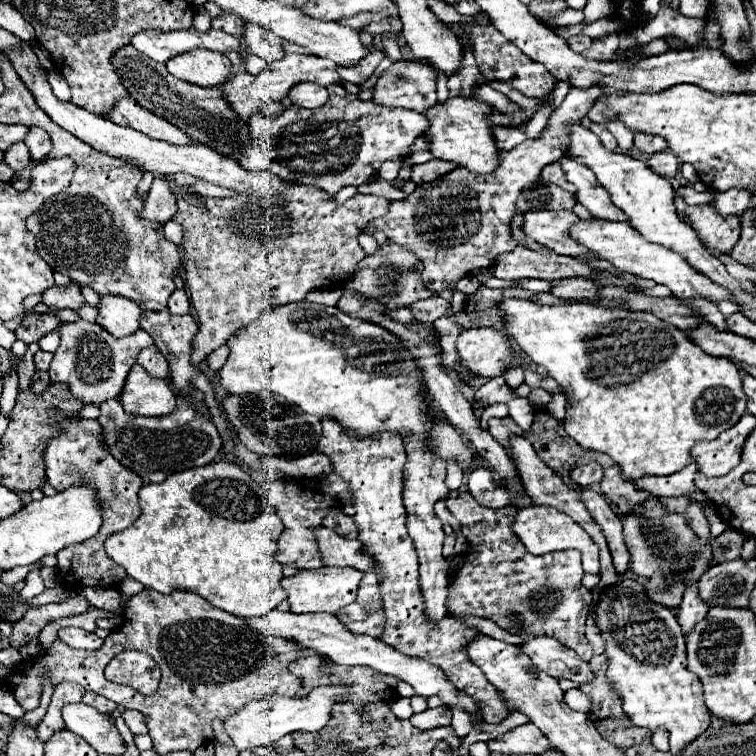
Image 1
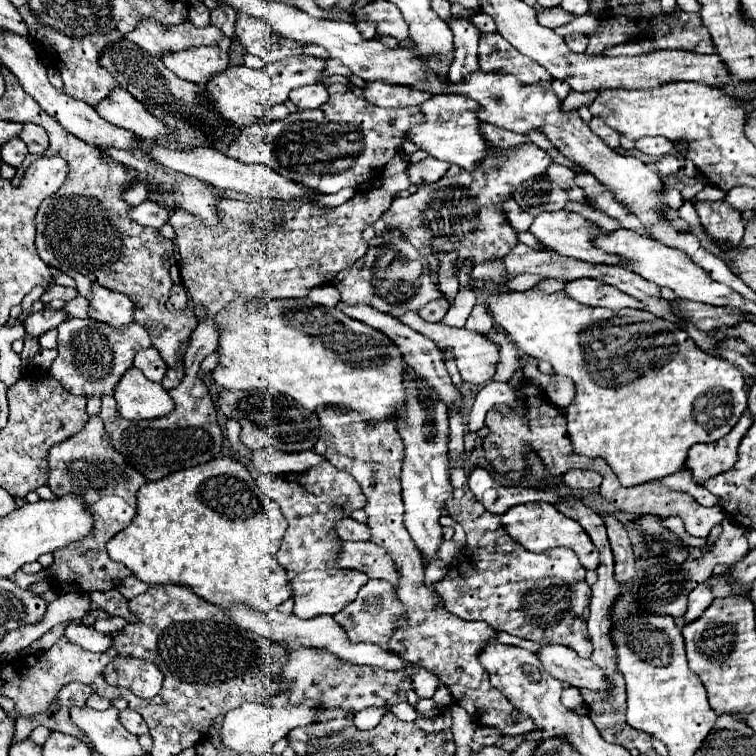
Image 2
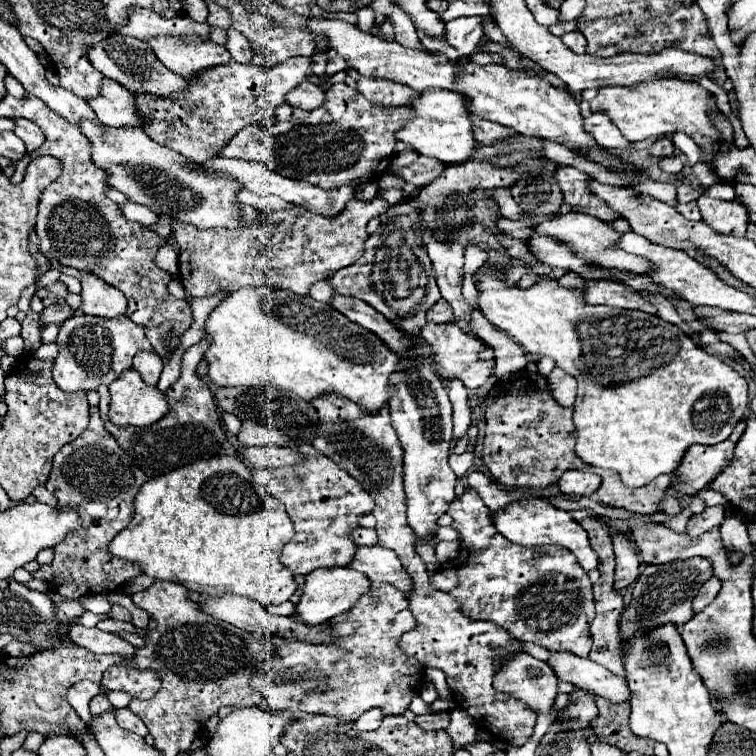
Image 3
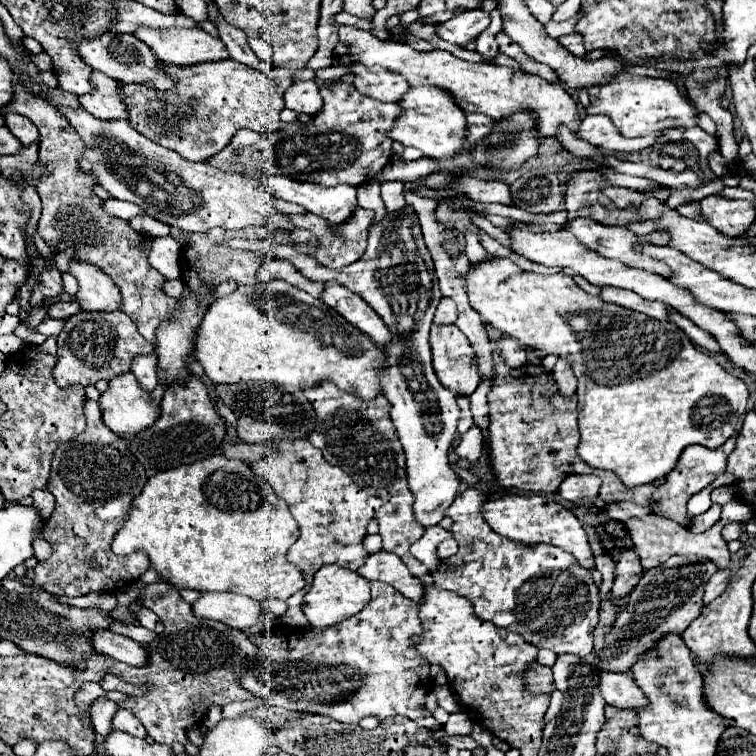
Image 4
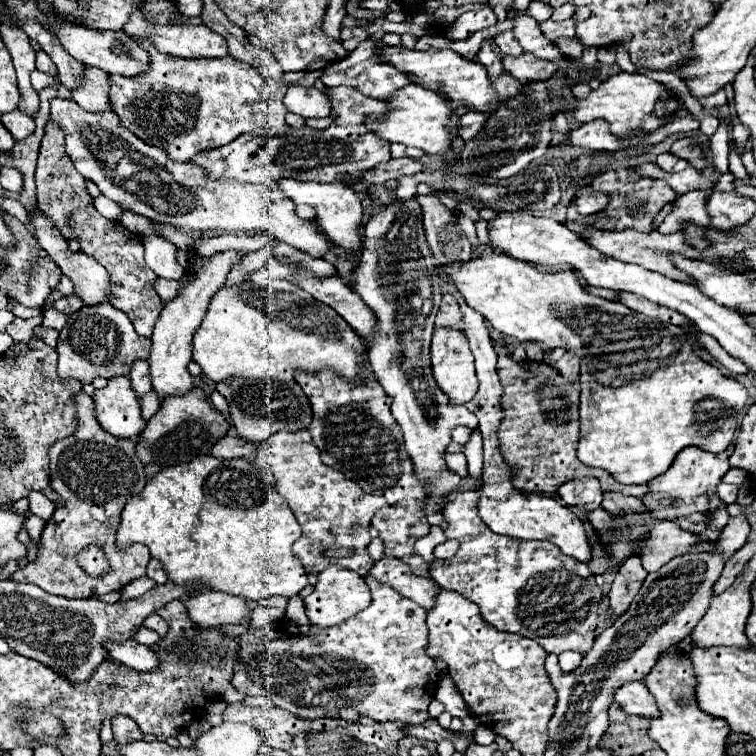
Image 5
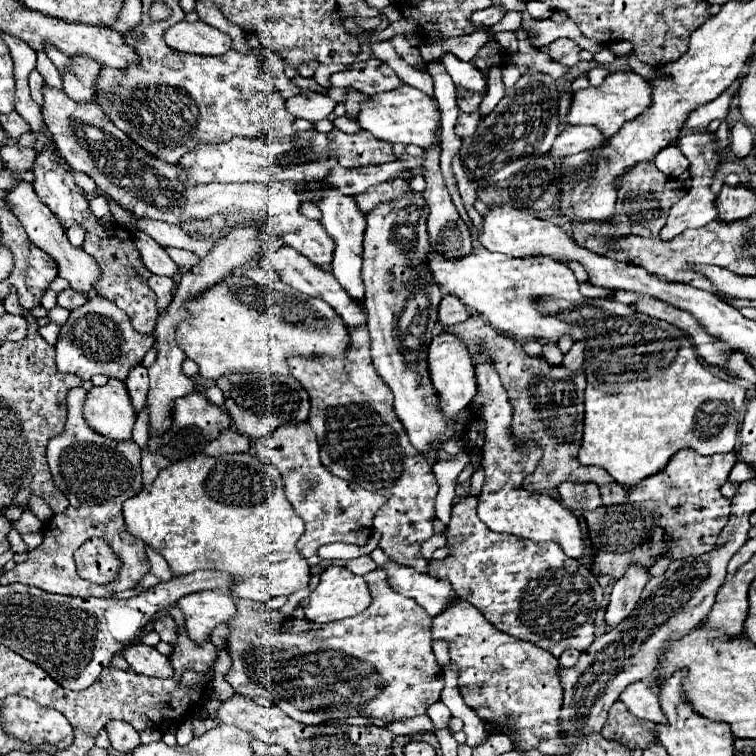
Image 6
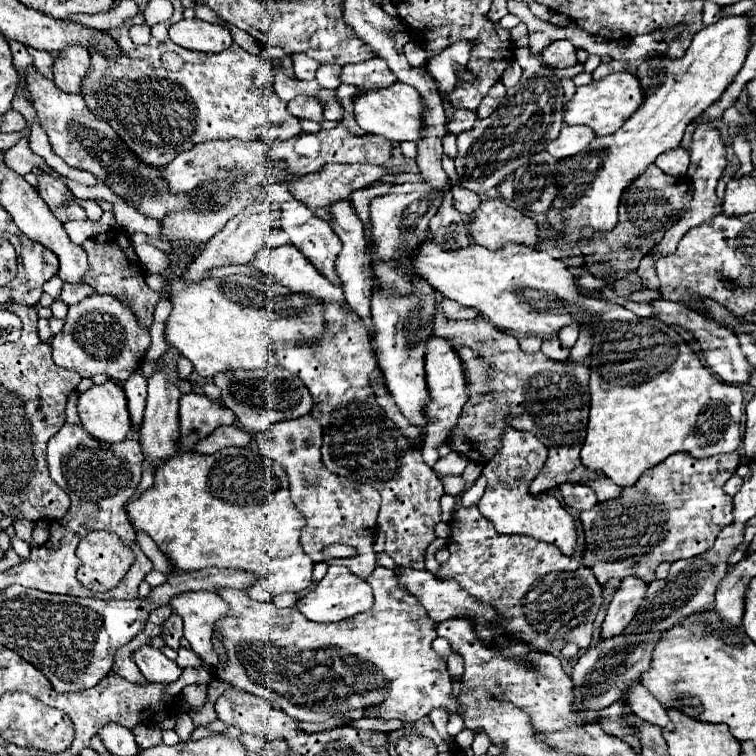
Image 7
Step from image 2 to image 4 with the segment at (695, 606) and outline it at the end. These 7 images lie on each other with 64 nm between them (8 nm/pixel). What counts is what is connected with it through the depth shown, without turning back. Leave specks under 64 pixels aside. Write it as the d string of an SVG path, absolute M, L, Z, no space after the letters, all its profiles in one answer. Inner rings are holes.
M730 564L728 572L716 572L716 574L708 580L708 584L704 586L704 598L702 598L702 604L704 604L704 606L710 604L714 598L718 598L718 596L724 592L730 574L736 572L736 568L740 568L740 564Z

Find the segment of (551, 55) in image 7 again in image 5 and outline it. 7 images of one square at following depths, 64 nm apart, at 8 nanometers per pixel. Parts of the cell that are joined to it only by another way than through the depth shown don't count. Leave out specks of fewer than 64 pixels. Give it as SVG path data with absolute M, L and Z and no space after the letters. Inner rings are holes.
M574 36L574 38L564 38L564 40L558 40L556 44L558 44L560 52L562 52L564 56L568 56L570 60L580 60L580 58L582 58L584 46L582 46L582 42L580 42L576 36Z

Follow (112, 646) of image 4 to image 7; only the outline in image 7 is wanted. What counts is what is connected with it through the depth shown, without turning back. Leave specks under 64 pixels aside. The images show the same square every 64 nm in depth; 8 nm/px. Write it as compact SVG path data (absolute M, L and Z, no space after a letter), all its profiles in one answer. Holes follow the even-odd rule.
M144 646L138 648L132 654L132 660L136 662L138 670L142 672L142 676L148 682L164 682L170 684L174 680L178 680L178 676L182 674L182 670L178 668L178 664L170 658L166 658L158 648L154 646Z

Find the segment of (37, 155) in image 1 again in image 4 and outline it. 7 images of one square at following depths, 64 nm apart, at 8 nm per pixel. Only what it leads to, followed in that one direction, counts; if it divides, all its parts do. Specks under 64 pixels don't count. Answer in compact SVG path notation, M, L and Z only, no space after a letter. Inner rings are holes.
M10 112L10 114L4 116L4 118L8 118L8 126L6 126L6 128L8 128L24 146L30 146L30 144L34 144L34 142L40 140L38 128L36 128L28 118L24 118L24 116L20 116L20 114L14 114L14 112Z

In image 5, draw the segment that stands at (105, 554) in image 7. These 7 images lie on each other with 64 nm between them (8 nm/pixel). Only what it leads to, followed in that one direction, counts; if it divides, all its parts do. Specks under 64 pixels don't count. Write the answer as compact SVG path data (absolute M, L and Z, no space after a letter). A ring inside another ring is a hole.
M88 546L88 548L82 550L80 556L78 556L78 564L88 574L108 572L108 562L104 558L104 552L102 552L102 548L96 548L96 546Z

